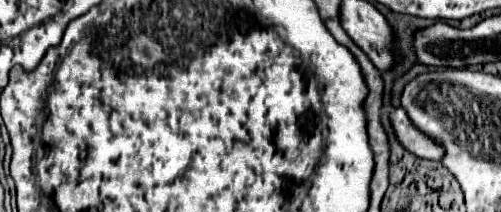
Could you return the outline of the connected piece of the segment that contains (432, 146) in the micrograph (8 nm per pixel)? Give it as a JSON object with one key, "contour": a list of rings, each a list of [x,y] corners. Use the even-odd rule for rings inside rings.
{"contour":[[[396,109],[392,115],[392,125],[394,125],[394,131],[398,135],[398,141],[410,151],[414,153],[416,157],[422,157],[422,159],[432,159],[432,161],[440,161],[444,157],[444,147],[428,137],[426,133],[422,133],[412,121],[410,117],[406,115],[404,109]]]}

